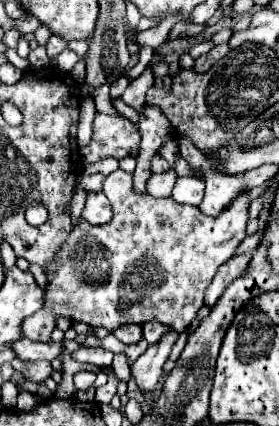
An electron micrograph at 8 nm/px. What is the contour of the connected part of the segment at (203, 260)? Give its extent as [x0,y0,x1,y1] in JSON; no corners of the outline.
[24,172,248,342]

